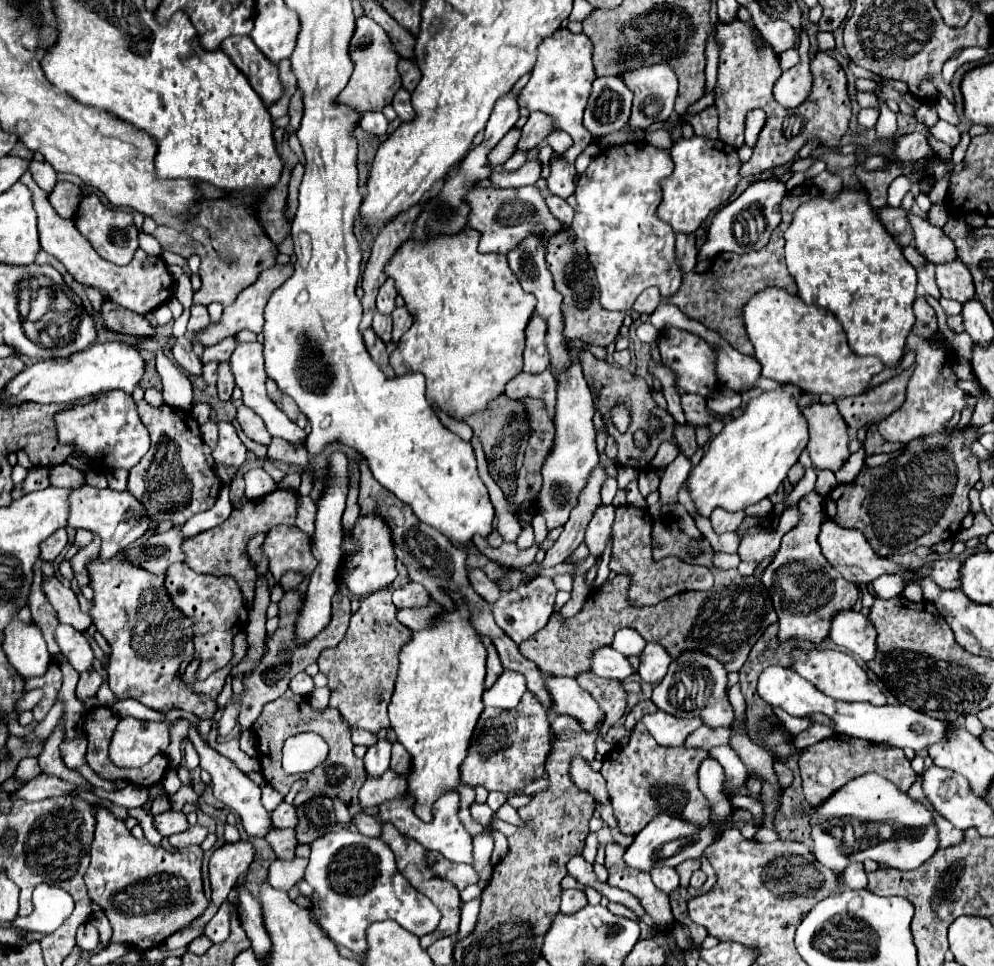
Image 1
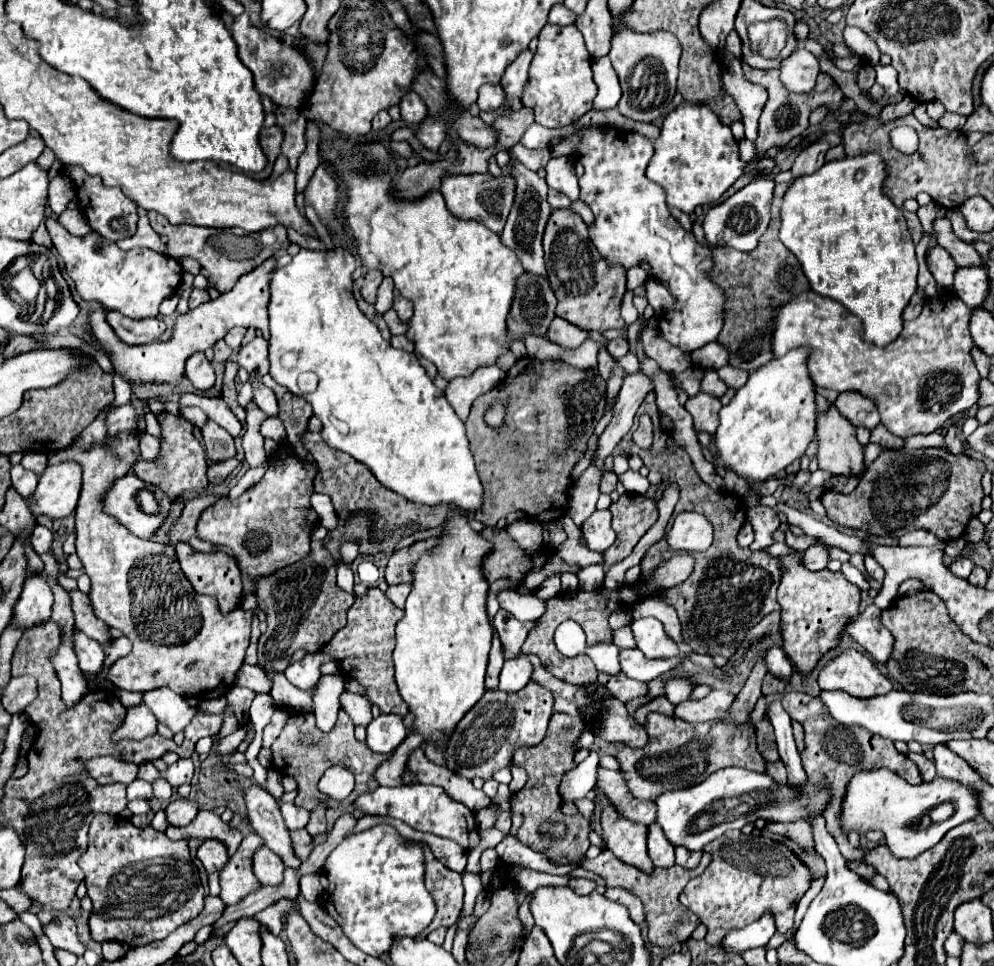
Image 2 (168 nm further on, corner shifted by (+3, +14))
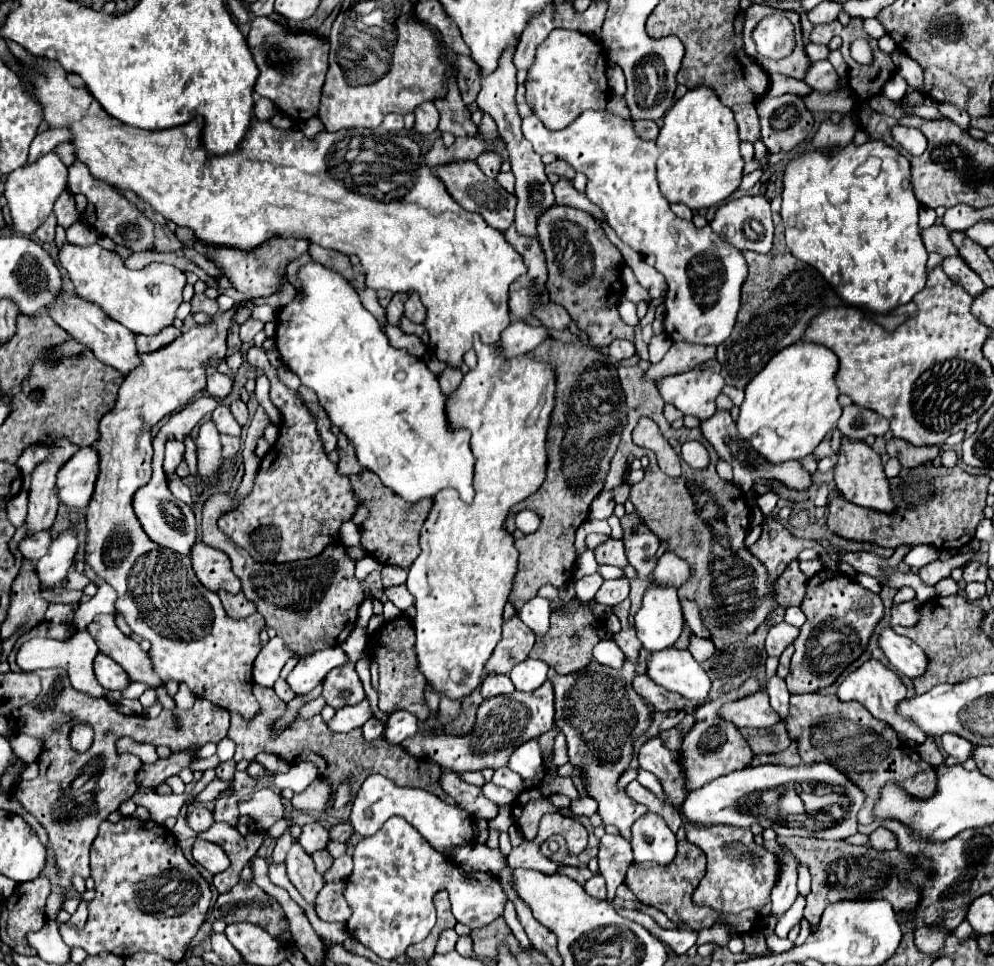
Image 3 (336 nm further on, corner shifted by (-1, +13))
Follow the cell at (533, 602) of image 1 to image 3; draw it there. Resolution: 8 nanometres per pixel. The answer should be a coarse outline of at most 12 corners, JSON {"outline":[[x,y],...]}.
{"outline":[[517,617],[503,623],[503,639],[485,663],[509,675],[529,657],[533,631]]}

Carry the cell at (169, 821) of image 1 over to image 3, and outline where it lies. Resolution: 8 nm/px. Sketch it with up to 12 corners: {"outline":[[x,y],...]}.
{"outline":[[197,807],[187,815],[195,833],[207,831],[215,823],[207,807]]}

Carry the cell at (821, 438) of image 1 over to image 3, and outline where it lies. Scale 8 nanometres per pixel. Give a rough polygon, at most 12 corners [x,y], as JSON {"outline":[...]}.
{"outline":[[841,439],[835,483],[855,505],[895,509],[881,457]]}

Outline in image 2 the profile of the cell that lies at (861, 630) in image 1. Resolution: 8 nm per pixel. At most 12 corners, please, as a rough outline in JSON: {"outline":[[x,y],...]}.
{"outline":[[873,604],[845,626],[877,662],[891,656],[893,636]]}

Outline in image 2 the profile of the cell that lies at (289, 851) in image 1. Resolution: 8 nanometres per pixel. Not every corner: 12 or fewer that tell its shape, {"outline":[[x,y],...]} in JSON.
{"outline":[[289,830],[293,852],[305,860],[313,848],[309,832]]}

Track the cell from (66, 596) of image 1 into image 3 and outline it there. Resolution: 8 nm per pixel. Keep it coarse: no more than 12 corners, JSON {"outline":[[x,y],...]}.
{"outline":[[97,615],[87,629],[99,651],[131,681],[165,687],[149,655],[117,629],[113,615]]}

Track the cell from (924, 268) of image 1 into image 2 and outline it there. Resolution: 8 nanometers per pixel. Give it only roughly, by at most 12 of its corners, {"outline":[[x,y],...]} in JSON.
{"outline":[[941,246],[927,250],[927,266],[939,286],[953,286],[957,264]]}

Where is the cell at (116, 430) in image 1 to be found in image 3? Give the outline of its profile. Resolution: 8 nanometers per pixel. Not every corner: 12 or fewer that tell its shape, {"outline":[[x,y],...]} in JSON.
{"outline":[[173,473],[169,475],[169,489],[175,499],[183,501],[191,509],[195,501],[191,491]]}

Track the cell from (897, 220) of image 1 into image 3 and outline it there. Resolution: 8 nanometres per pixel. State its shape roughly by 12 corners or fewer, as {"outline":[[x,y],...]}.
{"outline":[[943,225],[925,229],[929,253],[943,259],[959,255]]}

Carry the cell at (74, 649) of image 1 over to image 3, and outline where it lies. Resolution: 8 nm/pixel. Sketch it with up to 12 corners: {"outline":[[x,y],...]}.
{"outline":[[97,655],[95,675],[105,689],[123,691],[129,675],[121,665]]}

